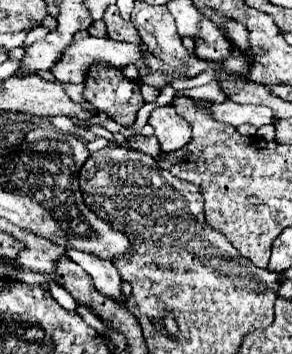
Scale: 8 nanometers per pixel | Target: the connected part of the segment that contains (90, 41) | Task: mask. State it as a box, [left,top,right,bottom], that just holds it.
[50,37,146,83]

